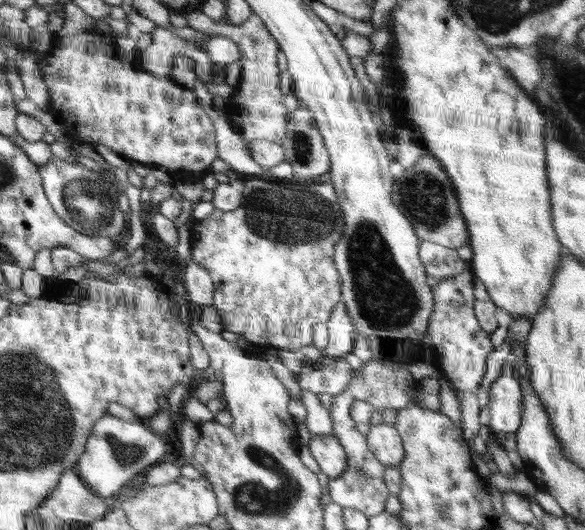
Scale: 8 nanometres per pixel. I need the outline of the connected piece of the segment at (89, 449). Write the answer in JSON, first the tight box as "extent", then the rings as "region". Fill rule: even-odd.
{"extent":[75,413,170,497],"region":[[[106,413],[93,425],[75,470],[97,496],[110,497],[130,479],[140,482],[148,467],[162,461],[170,447],[167,436],[155,434],[147,420],[138,417],[134,421],[126,421]]]}

